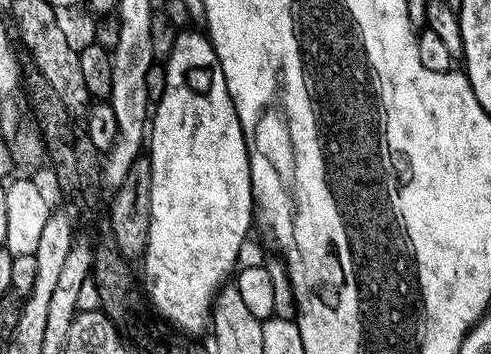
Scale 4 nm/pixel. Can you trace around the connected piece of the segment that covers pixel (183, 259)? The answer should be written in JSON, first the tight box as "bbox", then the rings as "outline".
{"bbox":[140,31,256,335],"outline":[[[190,31],[179,32],[176,43],[172,47],[169,57],[164,64],[166,67],[166,86],[164,95],[156,102],[156,108],[152,113],[152,124],[148,129],[148,156],[150,158],[150,170],[152,171],[152,211],[150,212],[150,226],[148,227],[148,243],[146,251],[140,258],[142,271],[140,277],[144,282],[145,296],[148,298],[148,305],[155,313],[172,324],[178,324],[181,332],[188,335],[200,335],[198,333],[207,332],[208,326],[212,321],[212,310],[214,307],[214,296],[219,289],[227,282],[226,277],[235,272],[239,264],[238,252],[242,249],[242,244],[246,241],[246,232],[250,229],[250,220],[255,220],[256,206],[254,204],[254,189],[250,185],[250,151],[246,143],[246,136],[240,127],[240,119],[236,115],[236,107],[230,98],[228,83],[224,79],[224,71],[218,62],[218,56],[214,50],[214,45],[210,42],[209,36],[205,32],[186,33]]]}

